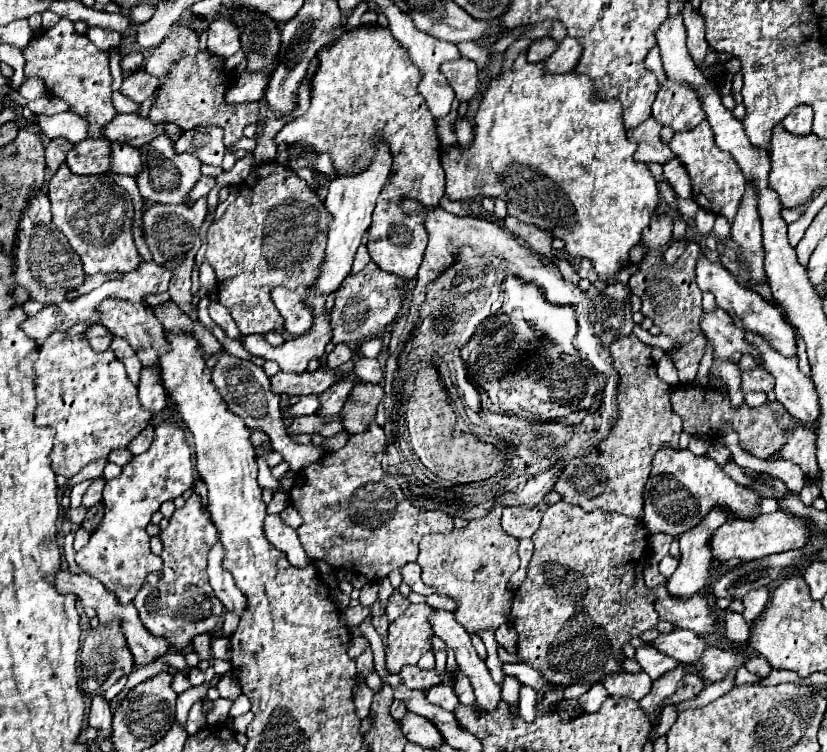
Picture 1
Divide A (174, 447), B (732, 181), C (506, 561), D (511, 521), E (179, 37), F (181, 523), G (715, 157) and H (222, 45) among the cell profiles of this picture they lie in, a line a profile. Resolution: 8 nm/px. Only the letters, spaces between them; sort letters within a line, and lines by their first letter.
A
B G
C
D
E
F
H

